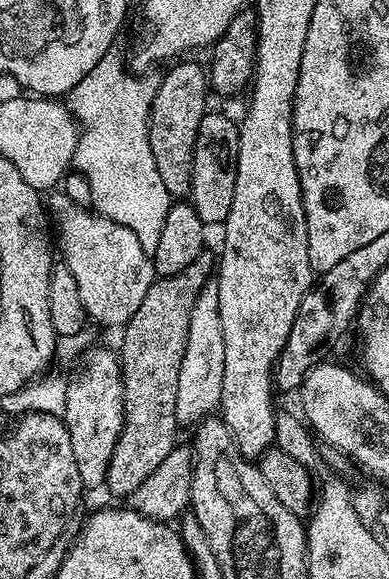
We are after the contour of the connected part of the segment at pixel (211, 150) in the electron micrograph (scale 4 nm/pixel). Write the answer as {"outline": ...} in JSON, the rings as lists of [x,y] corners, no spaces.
{"outline":[[[204,113],[202,124],[198,124],[198,140],[194,140],[192,157],[190,195],[190,204],[208,228],[219,227],[226,220],[226,216],[230,216],[230,204],[234,200],[234,180],[238,176],[238,136],[240,135],[237,119],[232,119],[228,114],[212,113]]]}

